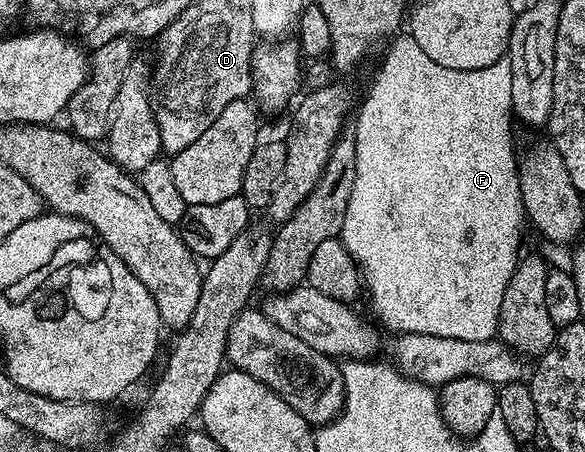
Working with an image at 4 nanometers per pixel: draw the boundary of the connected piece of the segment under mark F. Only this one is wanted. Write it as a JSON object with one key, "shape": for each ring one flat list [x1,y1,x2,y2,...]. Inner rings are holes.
{"shape":[[397,36,397,37,394,37,394,38,393,38,393,39,392,39,392,41,390,41,390,42,393,42,393,41,394,41,394,42,393,42,393,43,391,43,391,44,390,44,390,46,389,46,389,51,387,51,387,52,386,52,386,54,385,54,385,59,383,59,383,60,382,60,382,62,381,62,381,67,379,67,379,68,378,68,378,70,377,70,377,75,375,75,375,76,374,76,374,78,373,78,373,83,371,83,371,84,370,84,370,86,369,86,369,91,367,91,367,92,366,92,366,94,365,94,365,103,363,103,363,104,362,104,362,106,361,106,361,111,359,111,359,112,358,112,358,114,357,114,357,130,356,130,356,129,355,129,355,133,354,133,354,134,353,134,353,139,354,139,354,140,355,140,355,188,351,188,351,200,347,200,347,216,343,216,343,228,342,228,342,229,341,229,341,233,340,233,340,235,339,235,339,237,340,237,340,239,341,239,341,241,342,241,342,242,344,242,344,244,345,244,345,247,346,247,346,248,347,248,347,252,348,252,348,253,349,253,349,255,350,255,350,256,351,256,351,257,353,257,353,258,354,258,354,259,355,259,355,261,356,261,356,262,357,262,357,269,358,269,358,270,360,270,360,271,361,271,361,273,362,273,362,275,363,275,363,286,364,286,364,289,365,289,365,290,366,290,366,291,367,291,367,298,368,298,368,294,369,294,369,306,370,306,370,308,371,308,371,309,373,309,373,314,374,314,374,316,375,316,375,317,377,317,377,318,378,318,378,320,377,320,377,319,376,319,376,321,377,321,377,322,378,322,378,323,380,323,380,325,381,325,381,326,382,326,382,327,384,327,384,326,383,326,383,325,385,325,385,326,386,326,386,328,387,328,387,329,389,329,389,330,393,330,393,331,392,331,392,332,400,332,400,333,403,333,403,334,430,334,430,335,431,335,431,336,441,336,441,337,443,337,443,338,472,338,472,339,474,339,474,340,484,340,484,339,487,339,487,338,491,338,491,337,494,337,494,335,496,335,496,333,497,333,497,321,498,321,498,320,499,320,499,304,503,304,503,292,504,292,504,291,505,291,505,289,506,289,506,288,507,288,507,280,511,280,511,276,512,276,512,275,513,275,513,274,514,274,514,273,515,273,515,272,516,272,516,270,517,270,517,263,518,263,518,261,519,261,519,255,520,255,520,254,521,254,521,253,522,253,522,250,521,250,521,233,523,233,523,232,524,232,524,230,525,230,525,226,526,226,526,228,527,228,527,219,526,219,526,217,525,217,525,205,524,205,524,204,522,204,522,202,521,202,521,176,520,176,520,173,519,173,519,158,518,158,518,155,516,155,516,156,515,156,515,155,513,155,513,144,512,144,512,142,511,142,511,134,510,134,510,132,509,132,509,118,510,118,510,122,511,122,511,111,512,111,512,108,513,108,513,105,512,105,512,104,511,104,511,64,510,64,510,63,509,63,509,59,508,59,508,57,504,57,504,58,500,58,500,59,499,59,499,60,495,60,495,64,487,64,487,68,475,68,475,69,474,69,474,70,456,70,456,69,455,69,455,68,443,68,443,64,435,64,435,60,431,60,431,56,427,56,427,52,423,52,423,48,419,48,419,44,415,44,415,40,414,40,414,39,413,39,413,37,411,37,411,36,404,36,404,37,405,37,405,38,401,38,401,37,402,37,402,36]]}

